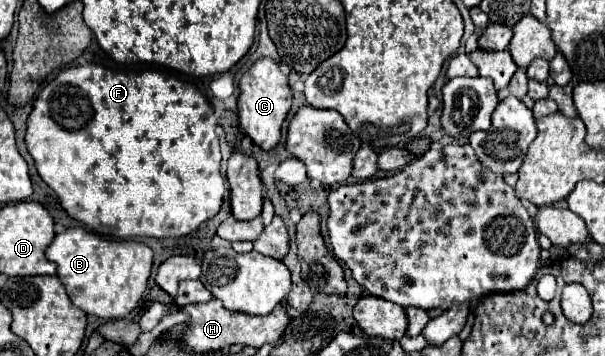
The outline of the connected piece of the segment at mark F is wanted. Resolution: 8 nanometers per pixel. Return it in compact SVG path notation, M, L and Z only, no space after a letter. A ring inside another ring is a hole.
M75 65L61 71L35 99L33 111L27 119L27 135L25 143L35 159L35 167L41 179L55 191L61 201L61 207L67 211L69 217L83 223L97 235L113 237L113 239L129 239L129 237L185 237L199 227L199 223L215 217L221 209L223 193L225 193L225 179L221 175L221 151L219 139L215 135L215 115L209 101L199 93L199 89L191 83L183 83L173 75L165 75L159 71L141 71L141 73L123 73L111 71L101 65Z

